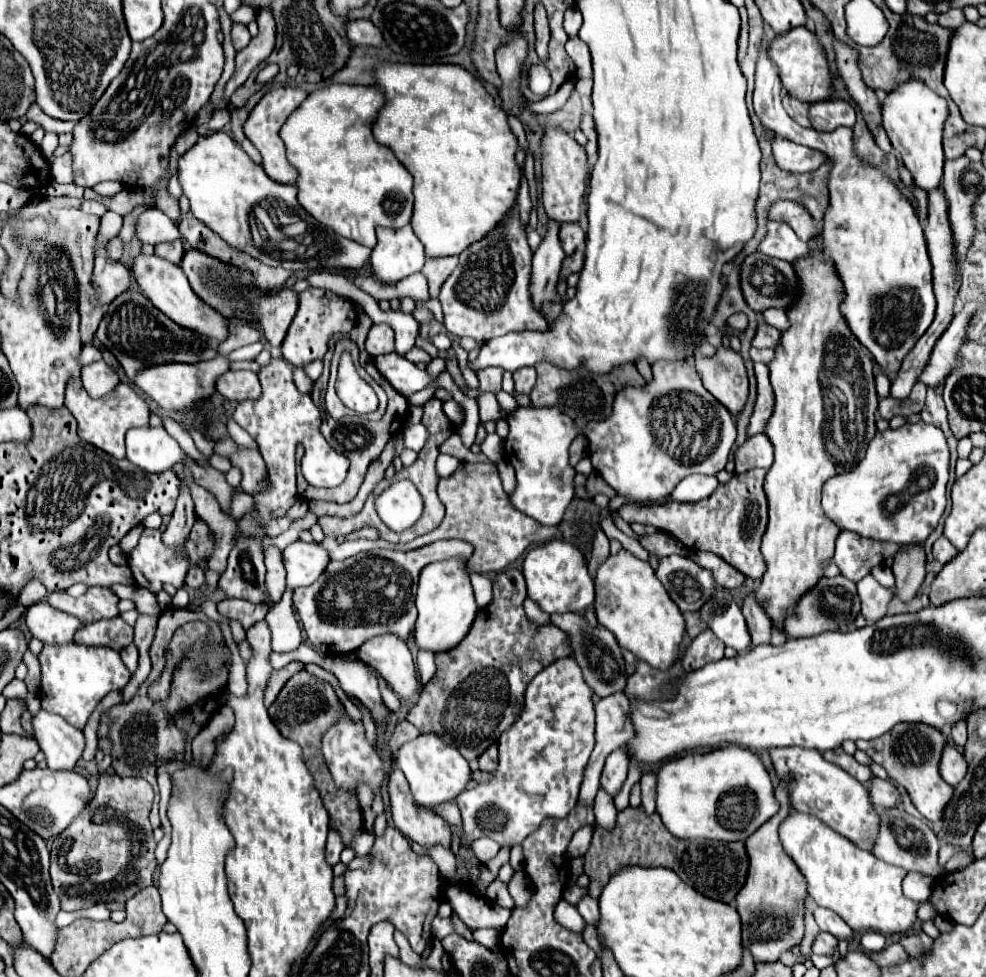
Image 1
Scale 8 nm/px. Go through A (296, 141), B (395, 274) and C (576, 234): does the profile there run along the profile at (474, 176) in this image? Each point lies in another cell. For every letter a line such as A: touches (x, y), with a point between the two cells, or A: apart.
A: touches (394, 152)
B: touches (419, 239)
C: apart

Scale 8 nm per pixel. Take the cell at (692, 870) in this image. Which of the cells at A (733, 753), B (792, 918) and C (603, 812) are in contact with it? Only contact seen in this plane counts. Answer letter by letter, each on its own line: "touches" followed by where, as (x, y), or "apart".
A: touches (695, 838)
B: touches (746, 873)
C: touches (608, 829)

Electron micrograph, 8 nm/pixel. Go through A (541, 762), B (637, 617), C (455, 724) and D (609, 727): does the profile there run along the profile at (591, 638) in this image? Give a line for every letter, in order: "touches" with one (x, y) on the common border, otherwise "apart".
A: touches (582, 674)
B: touches (612, 634)
C: touches (566, 634)
D: touches (612, 693)

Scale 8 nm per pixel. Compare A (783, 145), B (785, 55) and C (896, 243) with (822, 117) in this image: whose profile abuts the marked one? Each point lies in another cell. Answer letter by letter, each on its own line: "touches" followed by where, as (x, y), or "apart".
A: apart
B: touches (821, 100)
C: touches (831, 130)

